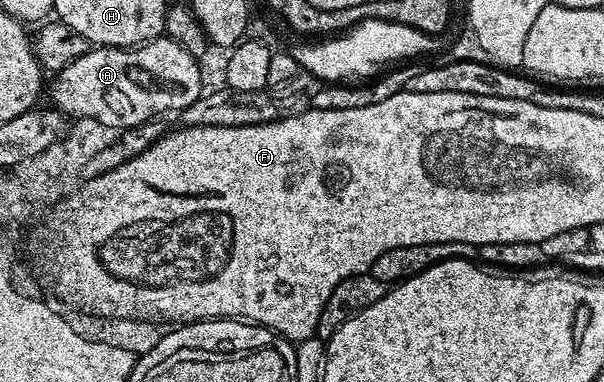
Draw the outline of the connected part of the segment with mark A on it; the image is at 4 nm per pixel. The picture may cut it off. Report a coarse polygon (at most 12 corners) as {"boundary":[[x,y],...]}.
{"boundary":[[167,36],[97,46],[51,105],[109,131],[182,112],[201,63]]}

